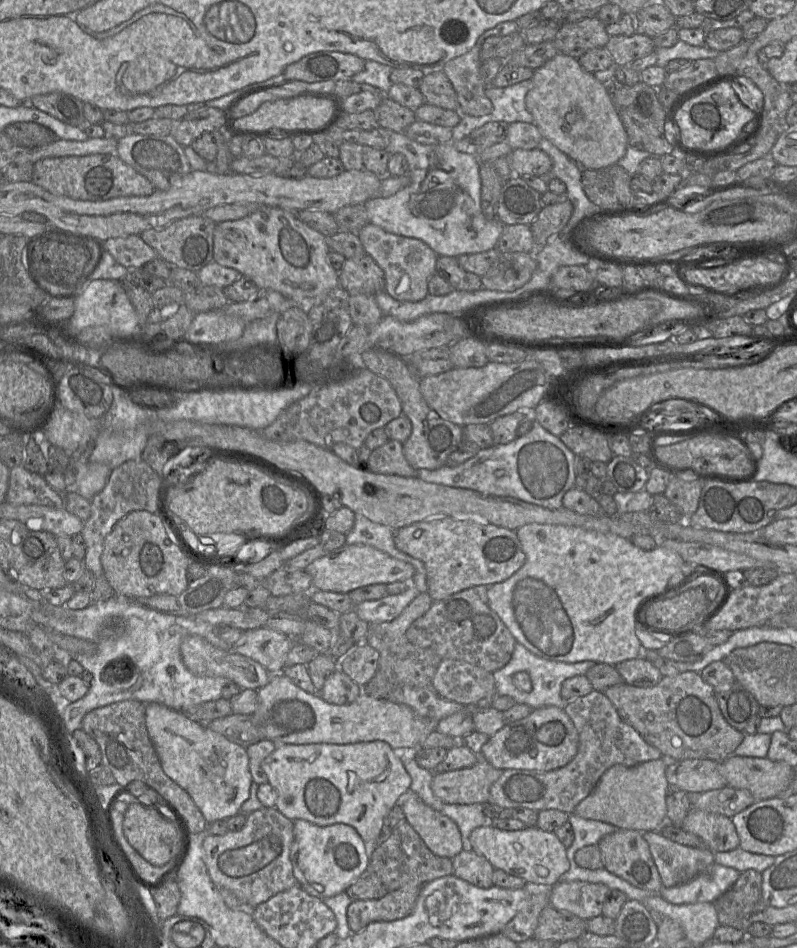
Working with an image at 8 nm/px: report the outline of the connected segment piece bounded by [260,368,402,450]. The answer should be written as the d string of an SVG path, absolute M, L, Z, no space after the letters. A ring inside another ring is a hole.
M364 368L347 375L346 378L336 384L314 389L306 397L282 411L271 425L264 428L260 433L265 439L279 443L303 440L327 450L331 450L336 443L345 443L357 449L364 445L364 441L370 432L384 427L388 422L401 415L401 402L392 385L385 378Z

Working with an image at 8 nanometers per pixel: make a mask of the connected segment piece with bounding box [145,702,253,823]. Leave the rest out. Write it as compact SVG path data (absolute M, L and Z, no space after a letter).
M145 703L145 721L163 771L191 796L208 823L240 813L253 782L246 748L160 703Z

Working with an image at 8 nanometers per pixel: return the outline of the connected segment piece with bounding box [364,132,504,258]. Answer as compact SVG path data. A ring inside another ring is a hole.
M392 132L386 150L404 155L408 163L409 184L392 196L365 202L370 223L391 234L418 239L438 256L457 258L496 247L504 224L498 219L486 218L482 212L477 151L460 152L452 142L420 144L409 139L404 132Z

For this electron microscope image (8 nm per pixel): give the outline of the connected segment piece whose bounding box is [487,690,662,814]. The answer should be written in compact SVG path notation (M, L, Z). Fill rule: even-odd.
M593 690L585 696L568 701L563 709L578 733L579 744L575 757L567 765L547 772L503 770L490 787L487 803L502 808L528 808L535 811L555 809L572 814L611 766L619 764L632 767L662 758L662 753L657 748L621 719L603 692Z

